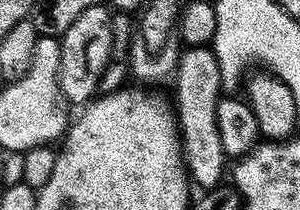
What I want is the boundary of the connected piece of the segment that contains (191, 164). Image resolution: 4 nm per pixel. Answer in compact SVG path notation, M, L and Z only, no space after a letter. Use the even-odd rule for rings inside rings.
M188 47L178 56L175 72L175 114L178 131L181 135L181 155L190 182L200 190L212 190L222 182L223 171L227 169L227 157L223 153L216 114L218 101L222 98L223 88L218 59L212 48ZM183 52L183 53L182 53ZM226 163L226 167L225 167Z

